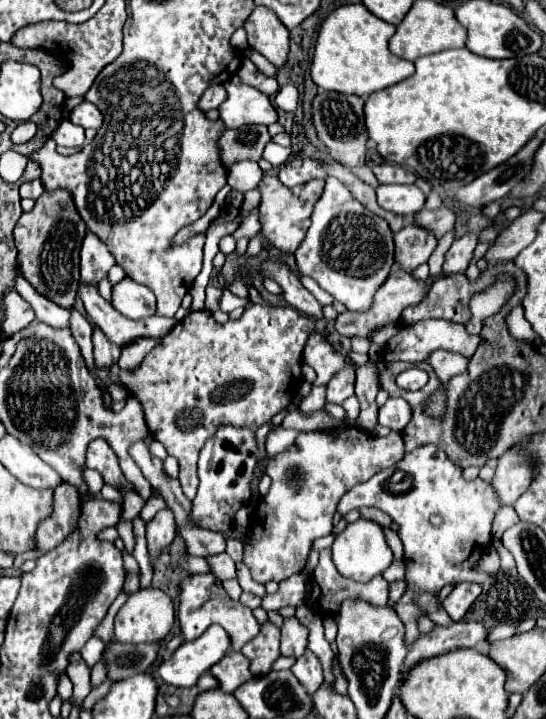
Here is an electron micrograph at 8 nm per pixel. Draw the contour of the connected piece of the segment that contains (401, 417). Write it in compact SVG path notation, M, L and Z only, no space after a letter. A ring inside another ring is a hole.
M388 398L388 402L380 408L378 422L382 426L388 426L388 428L400 432L402 428L406 428L410 414L412 414L410 404L404 398Z

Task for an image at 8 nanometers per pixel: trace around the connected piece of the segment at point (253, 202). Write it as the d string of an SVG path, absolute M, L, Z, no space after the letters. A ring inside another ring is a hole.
M256 188L254 190L250 190L244 194L243 205L241 206L241 211L246 218L249 216L251 211L258 207L261 201L261 194L259 190Z

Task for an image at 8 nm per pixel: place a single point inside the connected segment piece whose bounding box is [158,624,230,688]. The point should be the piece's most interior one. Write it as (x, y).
(183, 668)

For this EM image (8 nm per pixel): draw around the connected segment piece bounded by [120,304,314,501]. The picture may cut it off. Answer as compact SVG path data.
M250 304L238 320L226 324L218 324L210 312L190 312L174 326L174 330L170 330L170 334L160 338L156 348L152 348L144 356L138 370L120 370L122 382L126 384L130 394L140 400L146 414L146 424L148 428L152 428L154 438L162 442L166 452L178 460L180 484L188 500L194 499L199 485L196 476L198 452L206 444L206 438L214 436L216 426L230 424L250 426L250 430L258 430L262 424L272 422L276 414L288 408L288 404L292 402L292 392L298 388L298 382L292 378L300 378L296 364L302 362L302 350L312 330L314 320L290 306L266 308L260 304Z

